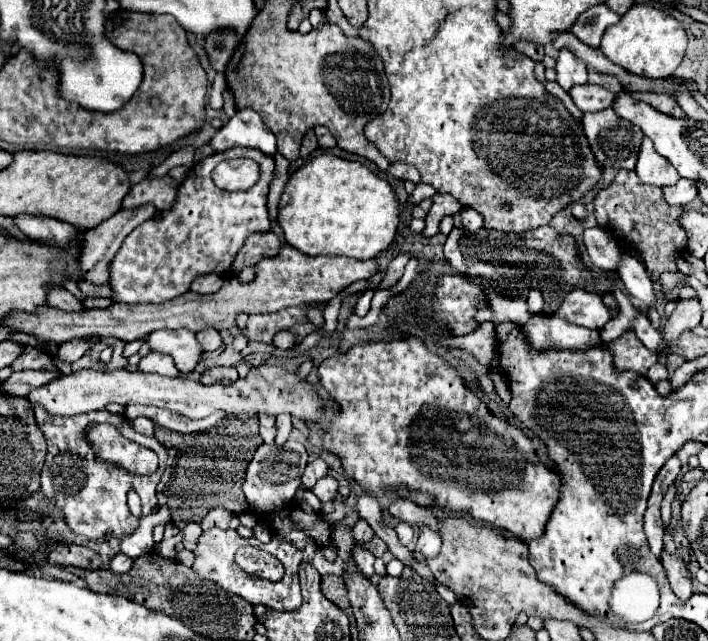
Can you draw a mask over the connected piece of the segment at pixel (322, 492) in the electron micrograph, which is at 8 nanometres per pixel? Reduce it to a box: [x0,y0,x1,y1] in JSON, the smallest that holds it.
[311,474,339,502]

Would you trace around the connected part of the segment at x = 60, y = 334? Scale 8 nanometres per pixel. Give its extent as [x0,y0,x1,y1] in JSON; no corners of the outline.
[5,244,379,342]

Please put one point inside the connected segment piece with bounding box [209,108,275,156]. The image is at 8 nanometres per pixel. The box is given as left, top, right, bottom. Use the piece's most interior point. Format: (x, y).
(246, 129)

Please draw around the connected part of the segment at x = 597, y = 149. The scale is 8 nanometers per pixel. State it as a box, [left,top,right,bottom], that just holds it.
[583,108,643,170]

